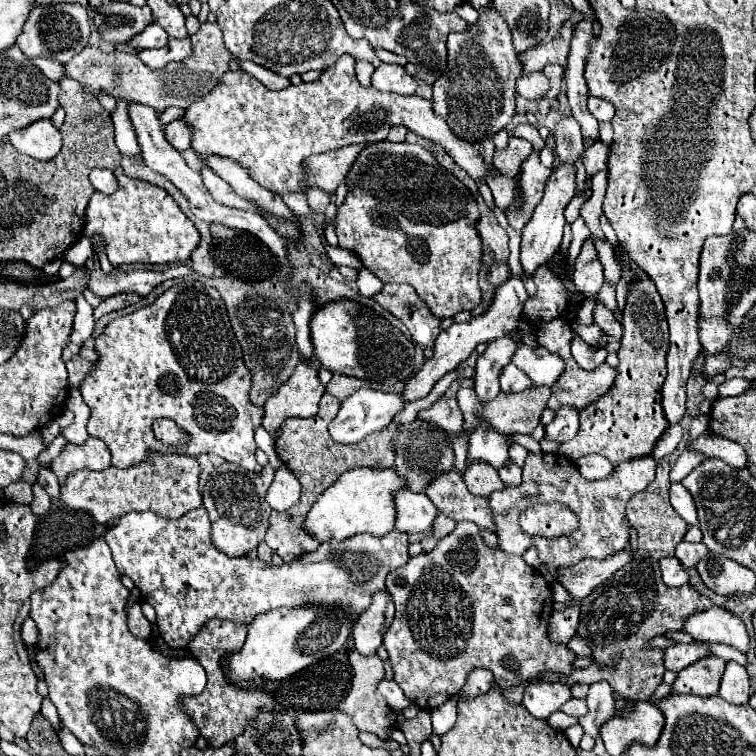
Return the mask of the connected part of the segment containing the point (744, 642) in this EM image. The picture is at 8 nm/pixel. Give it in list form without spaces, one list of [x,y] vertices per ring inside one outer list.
[[[712,606],[702,612],[696,612],[694,616],[688,616],[684,620],[682,630],[688,632],[694,640],[722,642],[738,648],[740,652],[748,652],[750,648],[750,638],[742,620],[720,606]]]

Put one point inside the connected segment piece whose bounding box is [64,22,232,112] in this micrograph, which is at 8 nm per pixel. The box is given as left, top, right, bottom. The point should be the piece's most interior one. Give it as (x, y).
(122, 75)

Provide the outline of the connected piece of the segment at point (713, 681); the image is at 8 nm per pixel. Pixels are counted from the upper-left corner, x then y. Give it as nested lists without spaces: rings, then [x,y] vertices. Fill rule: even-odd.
[[[704,656],[696,664],[684,668],[670,694],[692,694],[692,696],[714,696],[718,694],[722,672],[726,662],[718,656]]]

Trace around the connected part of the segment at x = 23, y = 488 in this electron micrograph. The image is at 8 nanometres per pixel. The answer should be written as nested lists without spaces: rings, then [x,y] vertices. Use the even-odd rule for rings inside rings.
[[[13,482],[3,489],[7,499],[20,504],[30,504],[33,500],[31,485],[24,482]]]

